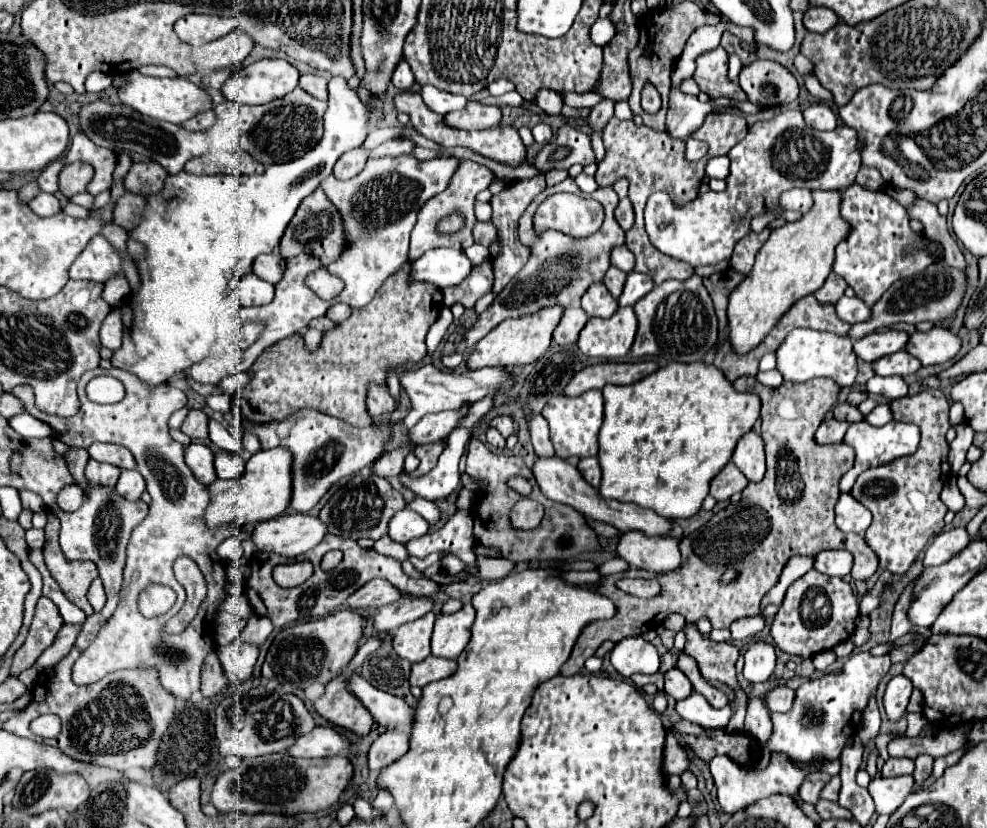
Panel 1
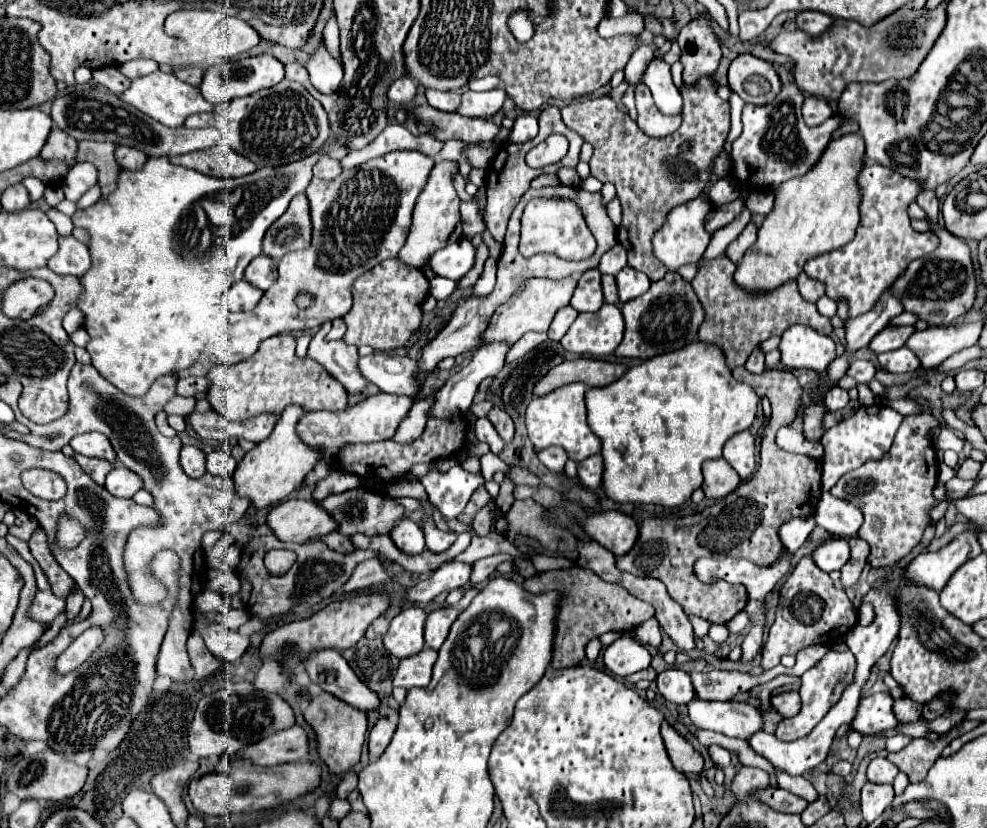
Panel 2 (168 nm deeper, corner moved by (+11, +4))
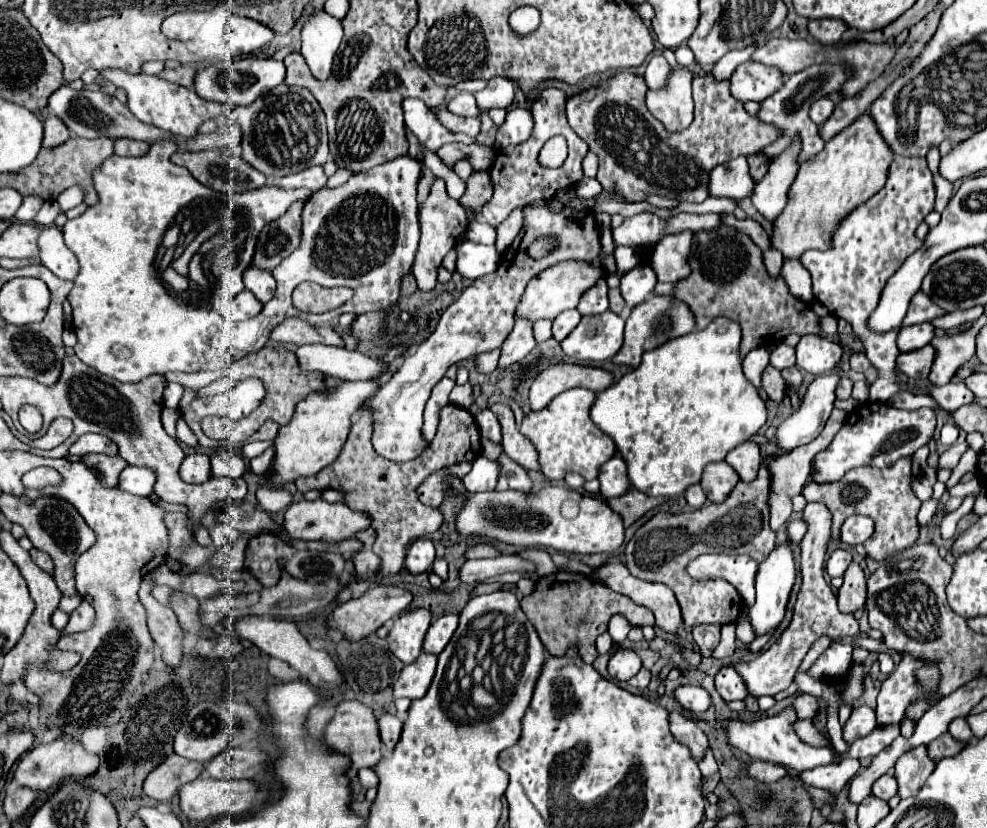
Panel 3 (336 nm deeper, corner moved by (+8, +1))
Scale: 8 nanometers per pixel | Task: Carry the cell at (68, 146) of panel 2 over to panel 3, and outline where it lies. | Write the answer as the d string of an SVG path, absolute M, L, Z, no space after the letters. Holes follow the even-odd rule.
M48 116L44 120L44 148L54 148L60 146L70 138L70 130L64 126L64 122L56 116Z

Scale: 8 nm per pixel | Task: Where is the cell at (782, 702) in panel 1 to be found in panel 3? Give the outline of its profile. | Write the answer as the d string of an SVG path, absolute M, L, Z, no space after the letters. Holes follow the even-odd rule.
M798 694L790 706L794 706L794 712L798 714L798 718L814 718L816 710L818 710L818 698L810 696L810 694Z

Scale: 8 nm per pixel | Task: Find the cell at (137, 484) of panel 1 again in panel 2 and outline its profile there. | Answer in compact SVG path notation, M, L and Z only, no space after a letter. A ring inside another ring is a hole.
M121 463L107 475L107 483L105 483L105 489L115 497L133 497L141 487L143 487L143 479L137 473L123 467Z

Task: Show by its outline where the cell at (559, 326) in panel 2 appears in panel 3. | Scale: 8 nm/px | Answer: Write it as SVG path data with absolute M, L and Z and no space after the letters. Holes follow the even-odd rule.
M566 310L566 312L562 312L562 314L554 320L554 326L552 326L552 336L554 336L554 340L562 342L562 340L578 326L580 318L582 318L582 316L580 316L578 310Z

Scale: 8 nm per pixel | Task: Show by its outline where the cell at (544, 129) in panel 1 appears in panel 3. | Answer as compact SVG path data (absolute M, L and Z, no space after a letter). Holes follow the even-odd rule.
M514 108L508 112L506 122L498 128L496 134L496 148L506 148L510 144L520 144L526 142L526 138L530 138L534 130L534 120L530 110L526 108Z

